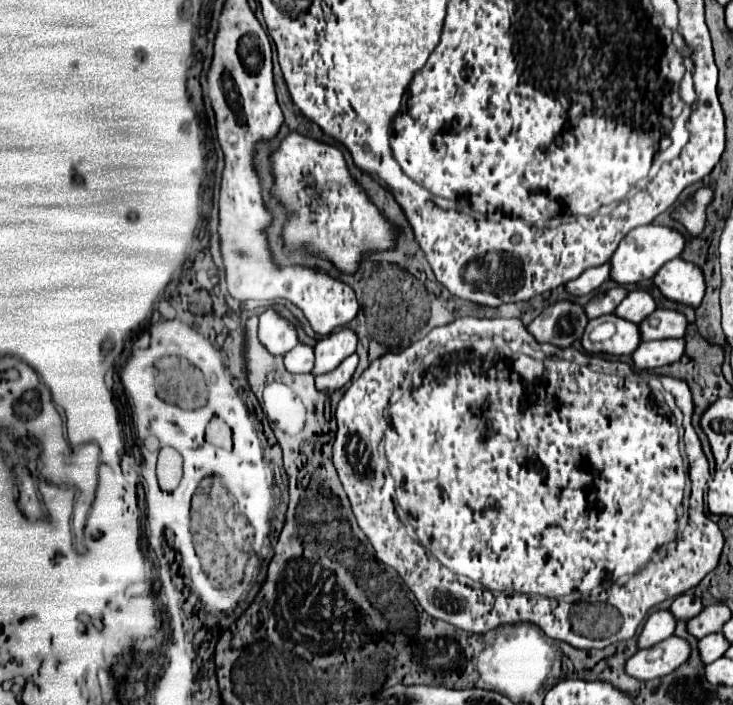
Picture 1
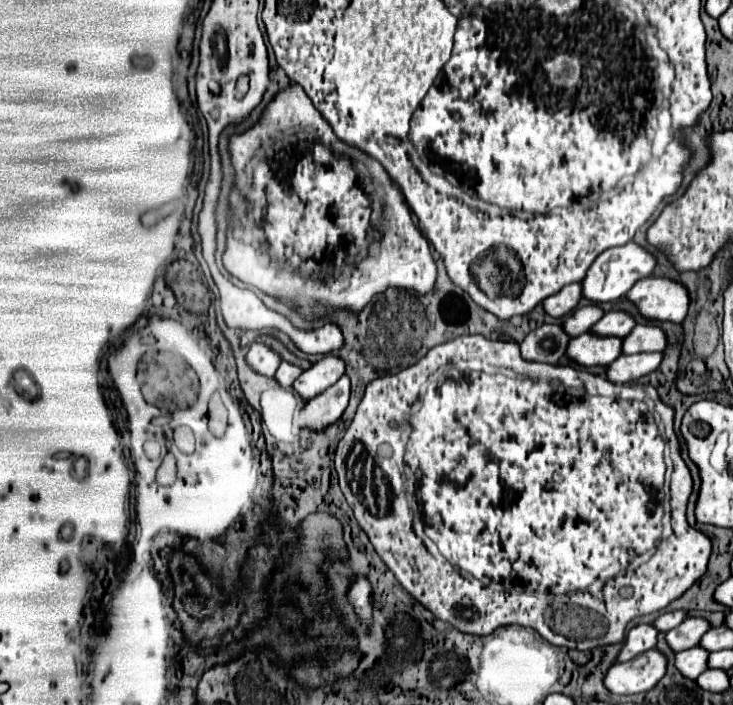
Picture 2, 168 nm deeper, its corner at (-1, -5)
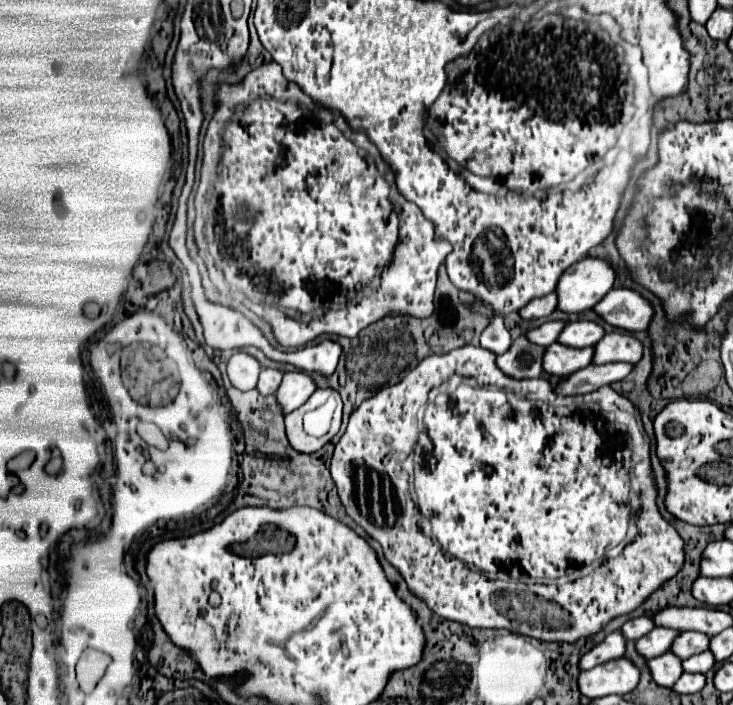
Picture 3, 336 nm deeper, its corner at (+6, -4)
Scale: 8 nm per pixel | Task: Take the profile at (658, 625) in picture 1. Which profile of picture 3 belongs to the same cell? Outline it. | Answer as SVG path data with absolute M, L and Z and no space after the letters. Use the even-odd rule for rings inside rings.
M613 632L603 642L595 644L587 654L581 656L579 668L581 670L591 670L593 666L599 666L603 662L621 658L623 652L625 652L625 638L621 636L621 632Z

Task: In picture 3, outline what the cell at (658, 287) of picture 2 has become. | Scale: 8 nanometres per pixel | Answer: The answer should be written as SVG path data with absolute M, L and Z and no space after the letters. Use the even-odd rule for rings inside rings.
M627 288L607 292L607 296L595 304L593 312L599 314L607 324L623 328L627 332L645 330L653 316L651 304L641 294Z

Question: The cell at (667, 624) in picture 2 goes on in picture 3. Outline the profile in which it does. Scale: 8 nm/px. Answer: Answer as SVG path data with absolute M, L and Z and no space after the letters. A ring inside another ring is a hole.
M641 616L641 618L633 618L633 620L625 622L621 626L621 632L623 632L625 640L637 640L637 638L645 636L647 632L651 632L653 628L655 628L653 620L649 616Z

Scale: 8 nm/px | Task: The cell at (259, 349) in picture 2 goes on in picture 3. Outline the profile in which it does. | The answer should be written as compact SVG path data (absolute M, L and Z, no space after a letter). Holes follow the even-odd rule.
M235 352L227 362L227 376L231 384L243 392L255 388L259 372L261 372L259 362L245 352Z

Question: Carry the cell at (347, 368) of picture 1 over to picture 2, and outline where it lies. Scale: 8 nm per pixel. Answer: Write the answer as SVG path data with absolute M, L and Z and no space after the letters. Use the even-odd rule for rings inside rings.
M342 375L332 387L328 387L324 393L306 403L306 407L298 413L298 425L312 429L324 429L332 425L344 413L348 405L348 395L350 379Z

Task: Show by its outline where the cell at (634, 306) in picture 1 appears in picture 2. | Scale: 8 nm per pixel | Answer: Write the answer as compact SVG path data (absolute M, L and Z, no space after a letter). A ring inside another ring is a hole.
M608 311L590 331L598 335L616 335L616 337L626 337L634 329L636 321L630 313L626 311Z

